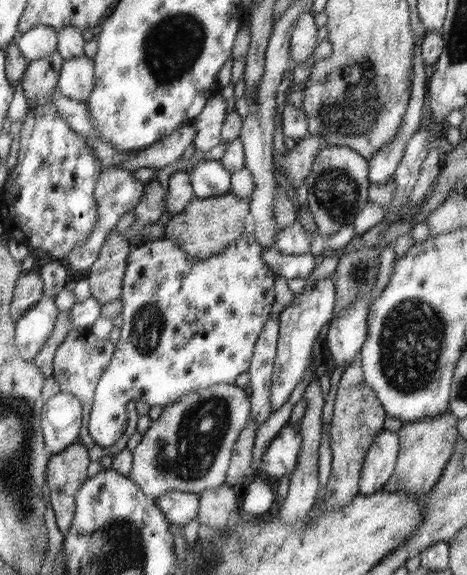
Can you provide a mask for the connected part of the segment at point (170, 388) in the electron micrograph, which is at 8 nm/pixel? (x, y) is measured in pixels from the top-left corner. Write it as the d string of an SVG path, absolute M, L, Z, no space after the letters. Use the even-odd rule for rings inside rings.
M251 231L246 233L224 252L218 255L206 258L204 260L193 260L188 257L184 250L177 246L176 241L160 238L156 241L144 241L142 245L134 245L129 255L129 267L126 269L124 277L124 287L121 291L123 326L120 328L120 338L116 343L116 351L113 353L113 359L106 371L96 384L91 411L89 413L89 422L84 425L89 429L89 434L94 441L102 447L113 446L126 431L128 427L128 417L126 405L128 401L142 401L148 403L148 407L166 407L178 401L181 397L188 395L190 392L199 389L208 389L213 385L226 384L234 385L236 377L244 372L249 372L253 360L253 351L255 343L262 333L264 324L267 322L268 313L273 311L273 303L276 300L276 286L274 282L274 273L272 269L265 265L262 260L262 243L254 238Z

